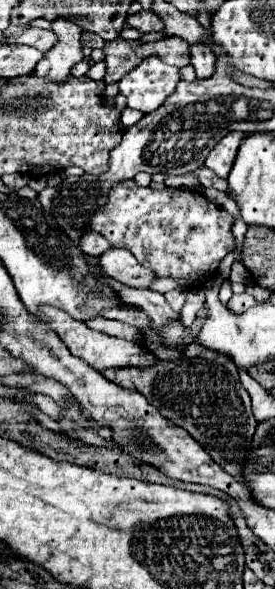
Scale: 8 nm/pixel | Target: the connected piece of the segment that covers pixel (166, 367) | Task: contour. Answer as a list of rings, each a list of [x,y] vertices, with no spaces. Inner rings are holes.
[[[192,343],[176,361],[158,359],[144,369],[106,369],[102,375],[124,389],[140,391],[166,419],[186,429],[226,473],[242,481],[240,457],[246,455],[246,445],[250,445],[258,421],[252,415],[250,395],[240,383],[238,367],[230,357]]]

